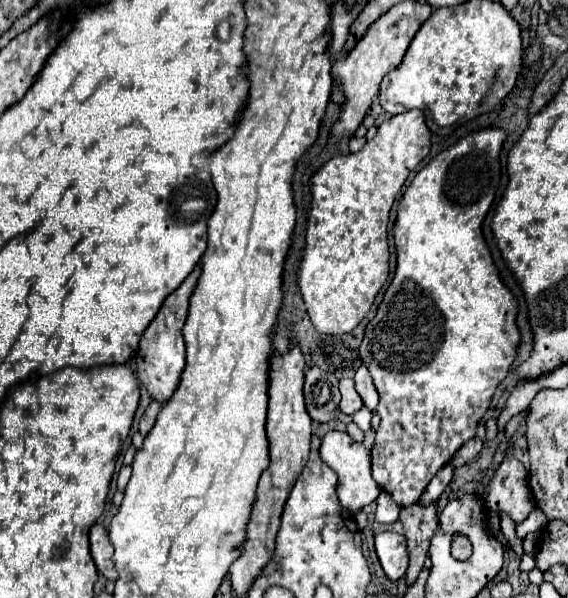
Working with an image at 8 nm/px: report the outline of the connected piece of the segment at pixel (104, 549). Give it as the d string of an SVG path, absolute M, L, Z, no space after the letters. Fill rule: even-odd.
M101 525L91 527L91 555L97 569L107 577L117 581L117 569L113 565L113 545L107 531Z

